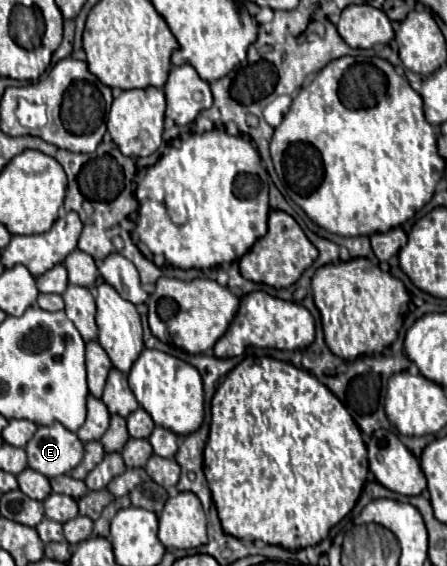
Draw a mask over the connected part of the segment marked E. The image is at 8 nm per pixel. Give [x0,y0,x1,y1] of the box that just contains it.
[25,423,83,479]

